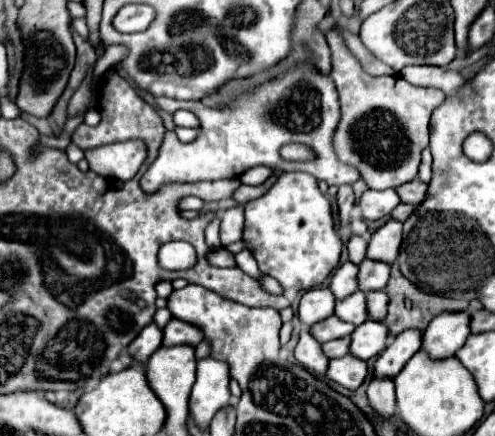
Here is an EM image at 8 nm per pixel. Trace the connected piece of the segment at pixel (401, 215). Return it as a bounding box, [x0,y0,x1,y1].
[390,204,416,222]

